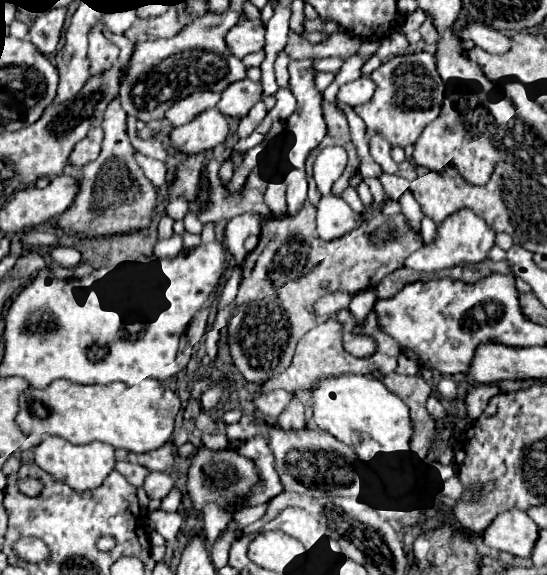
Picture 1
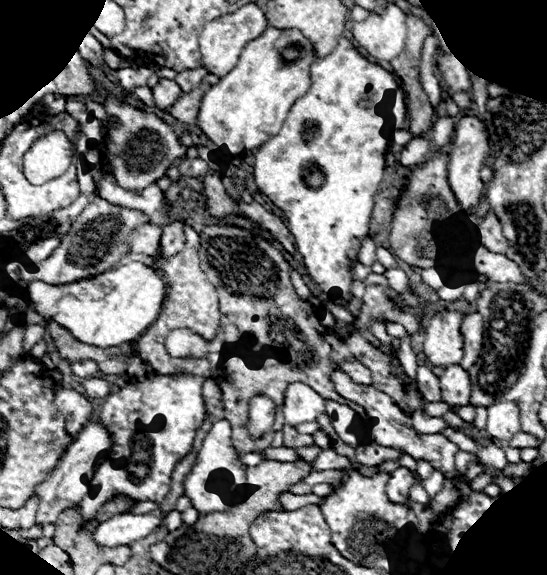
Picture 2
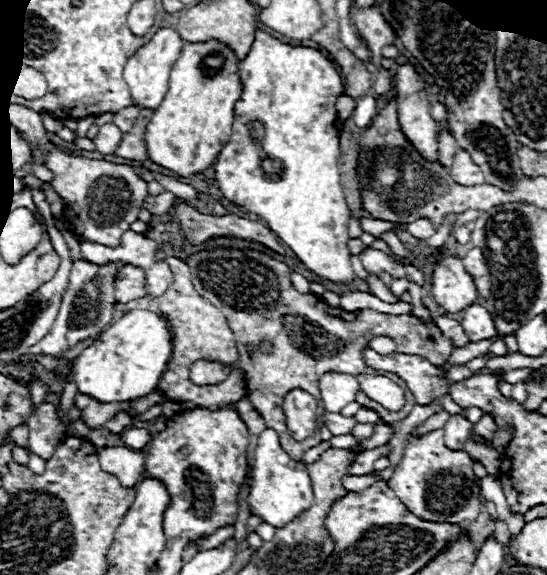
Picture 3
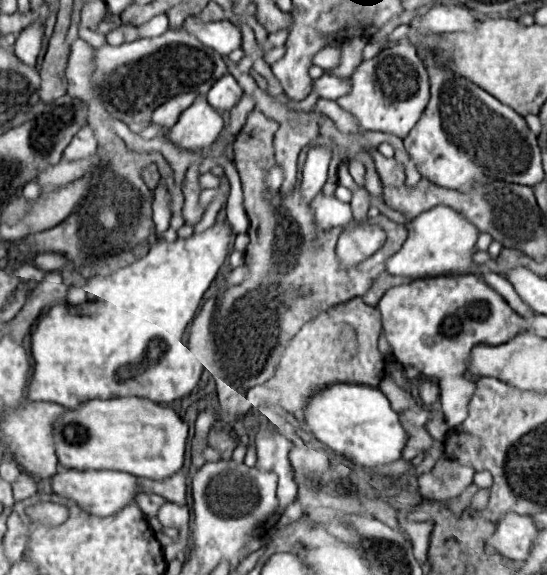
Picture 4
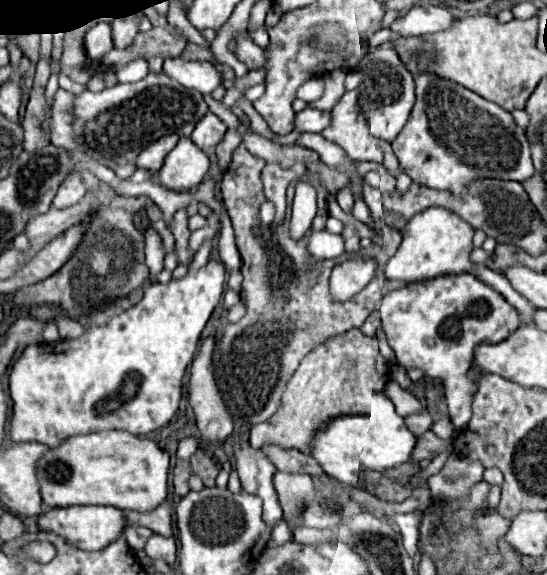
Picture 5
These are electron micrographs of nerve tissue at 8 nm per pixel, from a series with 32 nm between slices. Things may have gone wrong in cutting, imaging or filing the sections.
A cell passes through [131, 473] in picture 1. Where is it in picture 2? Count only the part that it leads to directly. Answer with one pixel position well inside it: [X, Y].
[188, 80]

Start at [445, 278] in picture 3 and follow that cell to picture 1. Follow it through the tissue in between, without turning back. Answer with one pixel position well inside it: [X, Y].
[211, 128]

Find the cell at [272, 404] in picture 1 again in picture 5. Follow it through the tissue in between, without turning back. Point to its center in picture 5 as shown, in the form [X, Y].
[295, 463]

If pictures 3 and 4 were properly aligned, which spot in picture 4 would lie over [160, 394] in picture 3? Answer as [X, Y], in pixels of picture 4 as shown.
[379, 380]

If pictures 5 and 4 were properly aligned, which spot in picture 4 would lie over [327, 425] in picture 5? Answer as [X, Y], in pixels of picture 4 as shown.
[324, 392]

